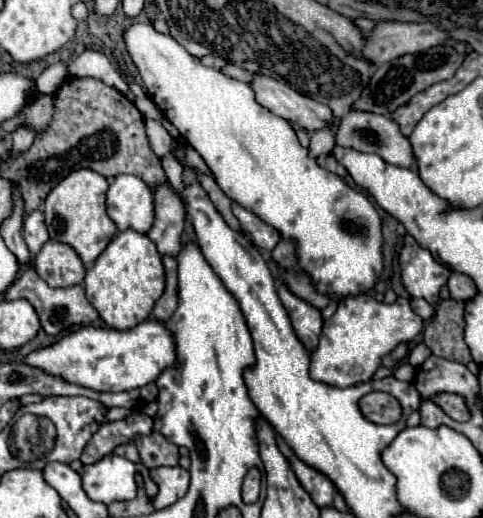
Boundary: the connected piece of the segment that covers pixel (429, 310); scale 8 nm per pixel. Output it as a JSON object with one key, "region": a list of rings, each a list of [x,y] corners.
{"region":[[[411,299],[411,307],[413,307],[413,311],[415,311],[421,319],[425,319],[425,321],[429,321],[431,315],[433,315],[433,307],[431,307],[425,299]]]}

